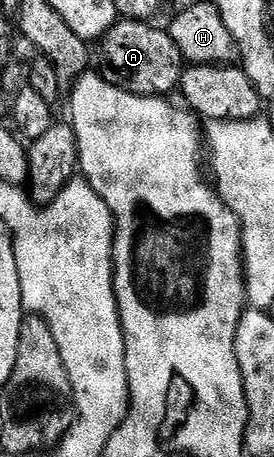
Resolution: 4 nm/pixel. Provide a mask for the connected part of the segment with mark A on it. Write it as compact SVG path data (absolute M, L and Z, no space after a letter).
M124 18L122 21L116 22L115 26L103 36L101 40L101 46L103 46L103 71L101 70L101 77L106 83L112 83L114 87L120 87L122 91L128 91L134 95L153 95L156 97L167 97L170 96L170 91L173 92L178 88L181 77L183 76L183 68L185 66L185 60L181 49L177 49L177 45L173 41L170 30L164 29L163 31L159 27L154 27L156 24L151 21L140 21L138 19Z

